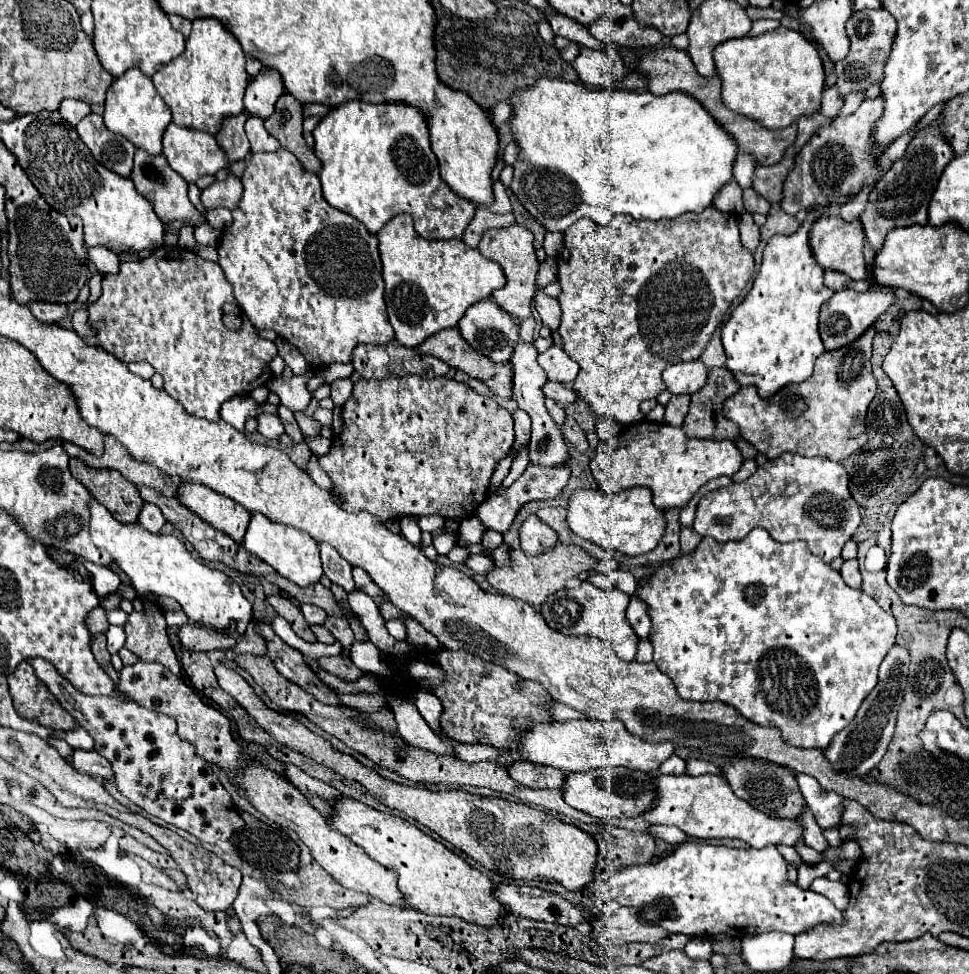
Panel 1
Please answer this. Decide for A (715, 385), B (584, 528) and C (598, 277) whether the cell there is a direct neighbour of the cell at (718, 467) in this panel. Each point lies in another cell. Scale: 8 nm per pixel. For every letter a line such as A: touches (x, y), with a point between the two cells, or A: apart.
A: touches (705, 438)
B: touches (629, 489)
C: touches (634, 423)

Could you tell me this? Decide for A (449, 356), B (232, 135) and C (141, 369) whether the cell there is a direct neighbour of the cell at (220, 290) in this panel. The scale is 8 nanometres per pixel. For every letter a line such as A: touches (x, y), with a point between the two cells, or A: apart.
A: apart
B: apart
C: touches (144, 361)

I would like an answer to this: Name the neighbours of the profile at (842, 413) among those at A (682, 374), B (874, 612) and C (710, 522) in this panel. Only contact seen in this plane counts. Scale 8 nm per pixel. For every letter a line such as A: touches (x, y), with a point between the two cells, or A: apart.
A: apart
B: apart
C: touches (806, 456)

